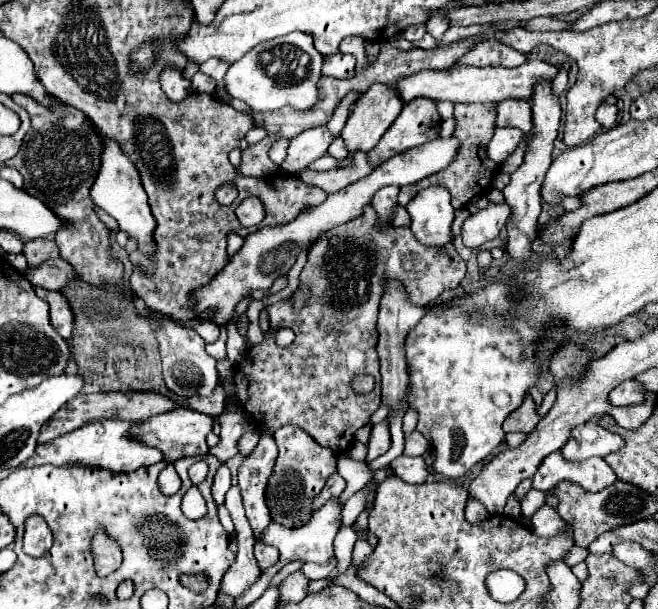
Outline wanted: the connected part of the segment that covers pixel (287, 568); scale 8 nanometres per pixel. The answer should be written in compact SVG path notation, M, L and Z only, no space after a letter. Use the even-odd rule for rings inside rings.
M296 561L285 565L275 576L272 578L270 586L279 585L287 576L291 573L299 570L302 567L303 563L301 561Z

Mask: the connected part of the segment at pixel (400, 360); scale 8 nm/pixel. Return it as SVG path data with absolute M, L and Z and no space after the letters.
M386 280L384 294L380 300L378 310L378 344L376 352L380 358L380 374L382 374L382 404L390 408L390 412L404 408L404 394L408 388L408 372L406 372L406 360L404 360L404 338L410 328L414 328L420 318L424 316L424 308L410 302L406 288L398 280Z

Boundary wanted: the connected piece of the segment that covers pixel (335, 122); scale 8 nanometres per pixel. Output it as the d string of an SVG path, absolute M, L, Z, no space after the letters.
M352 92L352 96L346 96L346 98L344 98L344 104L340 104L340 108L336 108L332 120L326 124L332 136L338 136L338 134L342 132L342 128L344 128L344 124L346 124L346 120L348 120L350 104L356 100L356 96L358 96L358 92Z

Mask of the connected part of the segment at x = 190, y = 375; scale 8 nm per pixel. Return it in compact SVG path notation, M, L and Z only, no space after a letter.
M170 320L160 322L156 330L156 338L160 342L160 354L162 354L162 368L164 368L164 382L166 388L176 394L176 396L210 396L214 388L218 386L218 370L216 370L216 360L206 354L204 350L204 340L192 332L176 326Z

